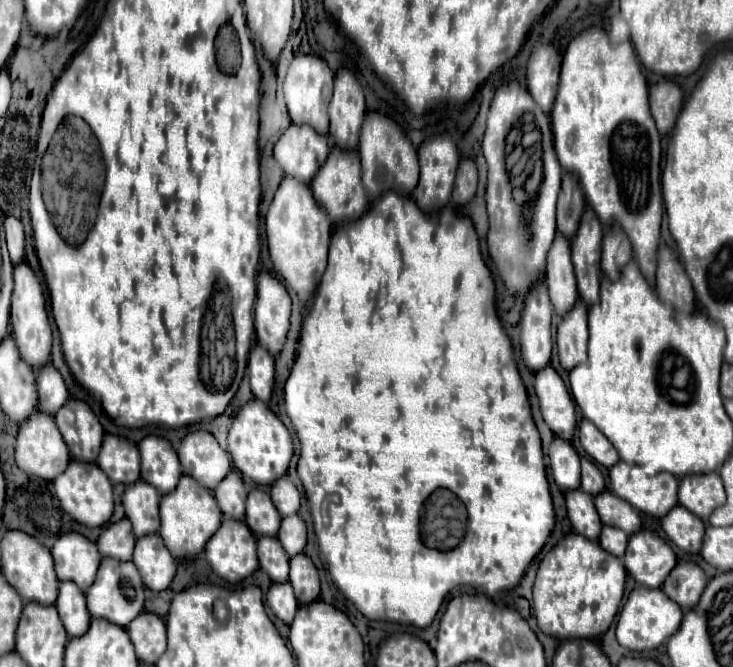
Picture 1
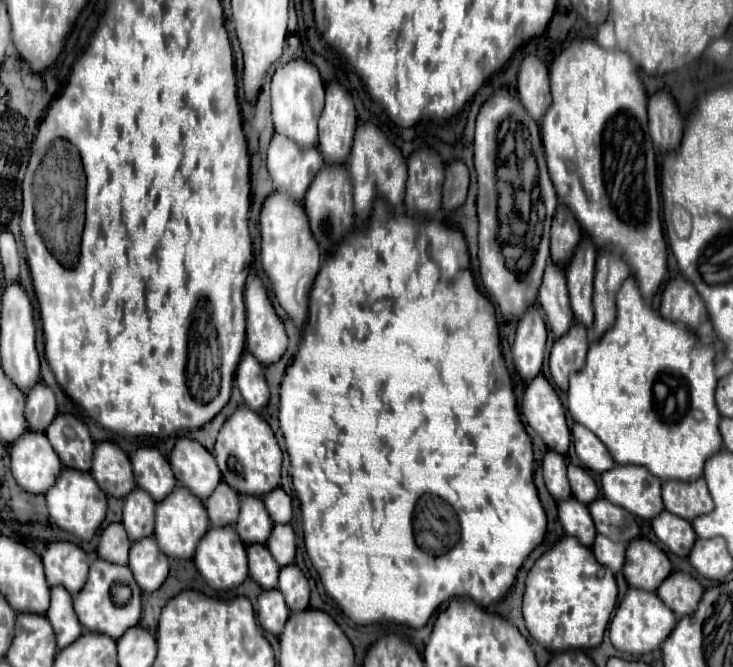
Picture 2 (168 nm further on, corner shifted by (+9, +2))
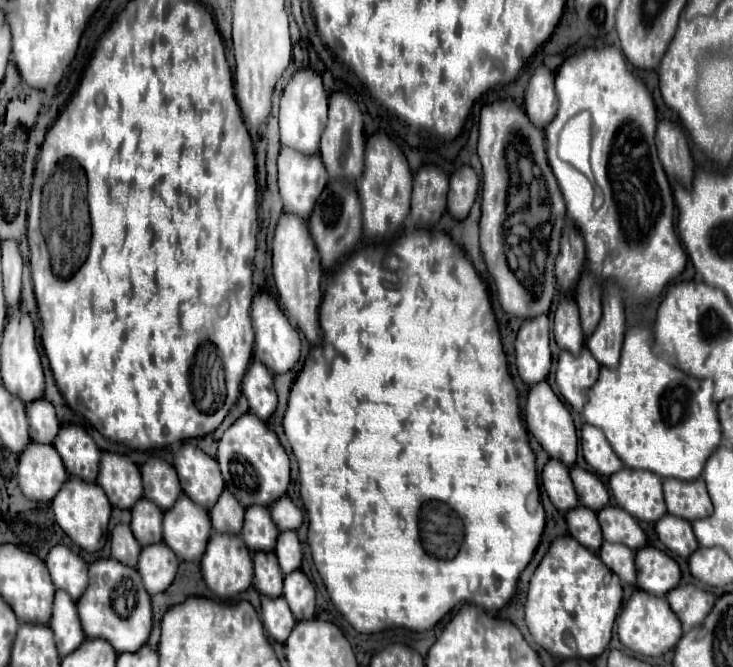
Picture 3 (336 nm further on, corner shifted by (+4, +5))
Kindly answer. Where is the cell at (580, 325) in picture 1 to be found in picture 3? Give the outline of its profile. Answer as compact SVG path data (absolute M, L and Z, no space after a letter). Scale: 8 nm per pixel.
M584 347L580 355L572 355L570 351L562 351L556 367L556 385L564 401L574 409L582 411L588 401L588 389L596 383L600 373L598 361Z

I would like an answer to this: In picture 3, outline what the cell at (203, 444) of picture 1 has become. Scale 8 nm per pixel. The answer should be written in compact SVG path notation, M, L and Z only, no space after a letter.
M184 443L174 455L174 467L184 495L204 509L212 509L224 491L224 481L216 459L208 457L192 443Z

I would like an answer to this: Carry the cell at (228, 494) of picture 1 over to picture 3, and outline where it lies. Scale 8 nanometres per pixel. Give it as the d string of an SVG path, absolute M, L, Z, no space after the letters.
M224 491L218 503L210 509L210 519L214 531L238 535L244 523L244 507L236 501L236 497L230 491Z

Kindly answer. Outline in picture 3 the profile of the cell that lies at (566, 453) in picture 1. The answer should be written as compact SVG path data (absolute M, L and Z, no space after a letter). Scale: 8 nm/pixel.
M550 459L546 463L542 471L542 487L560 513L568 513L572 507L578 507L576 491L570 479L570 469L558 459Z

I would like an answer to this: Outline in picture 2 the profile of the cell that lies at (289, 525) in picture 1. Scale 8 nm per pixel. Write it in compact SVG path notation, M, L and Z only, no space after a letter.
M291 524L275 526L271 532L271 538L267 540L267 548L271 550L279 566L291 564L295 560L295 532Z

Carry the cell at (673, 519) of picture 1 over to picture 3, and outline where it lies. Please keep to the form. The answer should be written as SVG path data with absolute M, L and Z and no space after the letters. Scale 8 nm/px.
M668 513L656 523L656 533L658 539L666 545L666 549L678 557L686 559L692 555L692 551L698 549L698 541L694 537L692 525L686 519Z

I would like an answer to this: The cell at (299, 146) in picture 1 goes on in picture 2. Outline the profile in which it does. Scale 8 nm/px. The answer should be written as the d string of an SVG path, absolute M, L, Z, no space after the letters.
M273 136L267 150L267 168L277 190L285 190L301 202L321 166L323 156L317 148L309 148L307 154L301 154L299 146L287 136Z

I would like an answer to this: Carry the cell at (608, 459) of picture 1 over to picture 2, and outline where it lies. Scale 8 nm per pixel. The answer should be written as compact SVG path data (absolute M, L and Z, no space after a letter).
M581 424L573 426L573 444L575 444L575 452L585 468L601 474L615 466L609 450L603 446L603 442Z

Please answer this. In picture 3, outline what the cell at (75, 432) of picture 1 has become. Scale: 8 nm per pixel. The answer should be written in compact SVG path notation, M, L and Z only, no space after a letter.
M62 425L54 447L62 457L68 475L84 479L86 483L96 483L100 449L80 425Z

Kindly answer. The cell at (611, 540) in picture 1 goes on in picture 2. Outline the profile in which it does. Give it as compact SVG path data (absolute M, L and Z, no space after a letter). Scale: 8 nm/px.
M597 534L595 544L591 546L591 550L593 550L595 558L599 560L599 564L611 568L613 572L619 572L621 566L623 566L623 562L625 562L627 544L625 542L613 542L607 536Z

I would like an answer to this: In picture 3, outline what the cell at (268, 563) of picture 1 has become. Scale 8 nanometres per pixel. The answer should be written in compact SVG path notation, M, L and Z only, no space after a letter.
M272 551L254 553L254 587L258 589L258 593L266 597L280 597L282 581L284 575L280 571L280 565L276 563L276 555Z

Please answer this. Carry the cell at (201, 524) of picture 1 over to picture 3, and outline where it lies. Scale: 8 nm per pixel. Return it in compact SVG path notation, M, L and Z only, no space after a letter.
M182 495L176 505L164 513L164 543L180 555L182 561L196 561L204 553L210 537L208 511Z

